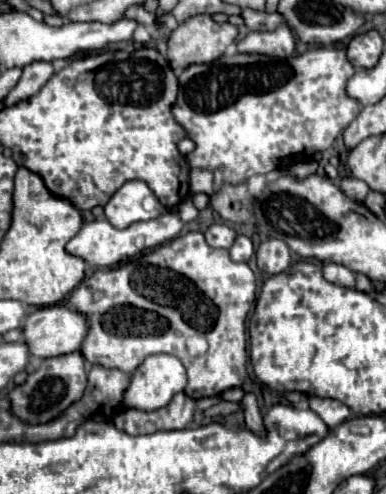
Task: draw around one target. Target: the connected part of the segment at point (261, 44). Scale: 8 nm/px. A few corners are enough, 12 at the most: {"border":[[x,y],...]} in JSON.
{"border":[[287,24],[273,32],[249,32],[241,54],[287,58],[295,38]]}

